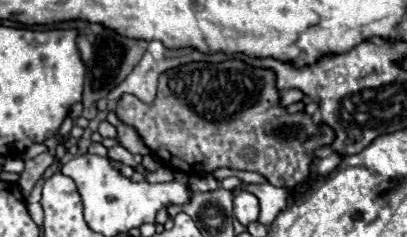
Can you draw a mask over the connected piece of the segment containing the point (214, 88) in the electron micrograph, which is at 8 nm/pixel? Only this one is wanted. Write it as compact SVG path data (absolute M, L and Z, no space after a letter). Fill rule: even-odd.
M240 59L222 63L196 61L174 67L162 73L158 95L152 103L122 95L116 105L116 117L138 131L146 147L166 169L178 169L188 175L212 173L220 167L258 171L272 185L288 189L290 199L296 197L294 187L310 179L314 151L332 145L336 137L328 125L312 123L308 113L288 113L280 105L280 91L272 69L254 71ZM244 147L256 149L256 161L246 163L242 159Z

